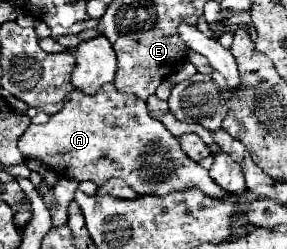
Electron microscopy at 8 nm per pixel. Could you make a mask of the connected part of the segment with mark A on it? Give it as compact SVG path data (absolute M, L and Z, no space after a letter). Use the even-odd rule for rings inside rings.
M107 84L107 86L103 86L103 90L99 90L99 94L93 94L93 96L89 96L89 94L83 94L83 92L79 92L79 90L75 90L75 92L71 92L71 94L67 94L67 98L65 98L65 104L63 104L63 110L61 112L57 112L57 114L53 114L51 118L49 118L49 122L47 124L31 124L27 130L25 130L25 134L19 138L19 150L21 150L21 154L23 154L23 158L25 160L37 160L37 162L41 162L43 166L49 166L51 170L55 170L61 178L75 178L75 180L91 180L91 182L95 182L97 186L101 186L105 180L109 180L109 178L123 178L139 196L157 196L157 198L165 198L167 194L171 194L171 192L185 192L185 190L191 190L191 188L197 188L197 190L201 190L203 194L207 194L209 198L217 198L217 200L227 200L229 196L233 196L233 194L229 194L229 192L225 192L225 190L221 190L221 186L217 186L215 182L213 182L213 178L209 176L209 172L203 168L203 166L199 166L197 162L193 162L185 152L183 152L183 148L181 148L181 144L179 144L179 140L157 120L157 118L153 118L149 112L147 112L147 104L141 100L141 98L137 98L135 94L125 94L125 92L119 92L113 84Z

